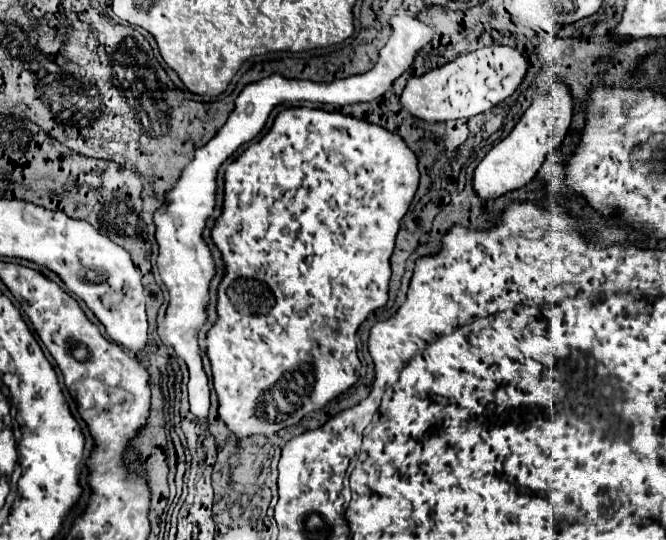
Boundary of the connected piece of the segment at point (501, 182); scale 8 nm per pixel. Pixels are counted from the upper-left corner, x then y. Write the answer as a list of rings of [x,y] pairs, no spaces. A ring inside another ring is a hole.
[[[556,82],[546,96],[536,98],[532,102],[532,106],[522,114],[522,118],[514,126],[514,130],[502,142],[498,142],[486,154],[486,158],[476,166],[474,176],[472,176],[472,186],[474,186],[476,196],[482,200],[484,210],[490,210],[490,204],[496,198],[524,188],[536,176],[546,156],[564,140],[570,120],[572,120],[570,90],[566,84]]]

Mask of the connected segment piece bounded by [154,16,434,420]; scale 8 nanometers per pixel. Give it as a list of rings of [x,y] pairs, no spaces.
[[[394,16],[390,20],[392,24],[392,34],[388,44],[380,50],[380,58],[376,66],[358,76],[350,76],[344,80],[334,80],[328,84],[316,84],[308,80],[288,80],[282,78],[280,74],[272,74],[260,82],[248,84],[242,94],[236,98],[236,108],[230,114],[228,122],[218,130],[218,134],[202,148],[196,150],[194,160],[186,166],[182,172],[182,178],[174,186],[172,192],[168,192],[166,200],[168,204],[160,208],[154,214],[154,224],[156,224],[156,240],[160,244],[160,256],[158,256],[158,270],[160,278],[168,288],[170,294],[170,306],[166,310],[166,320],[164,320],[164,334],[176,354],[186,360],[188,370],[190,370],[190,382],[188,382],[188,396],[190,396],[190,412],[196,418],[206,418],[208,408],[210,408],[210,388],[208,388],[208,376],[202,368],[202,356],[200,356],[200,346],[198,346],[198,330],[206,324],[208,314],[208,288],[210,280],[216,274],[216,262],[212,258],[212,250],[204,240],[204,228],[206,220],[212,216],[214,206],[216,206],[216,176],[218,168],[226,158],[230,158],[242,144],[250,142],[256,138],[262,128],[266,126],[266,120],[270,112],[280,106],[280,104],[294,104],[294,102],[314,102],[314,104],[330,104],[330,106],[348,106],[348,104],[358,104],[358,102],[372,102],[380,100],[392,84],[412,68],[414,58],[418,52],[432,42],[434,30],[426,26],[424,22],[410,18],[410,16]]]

